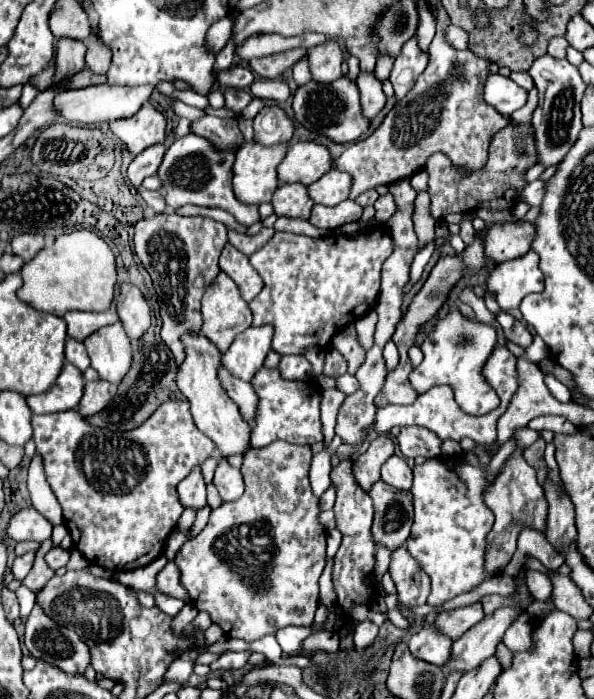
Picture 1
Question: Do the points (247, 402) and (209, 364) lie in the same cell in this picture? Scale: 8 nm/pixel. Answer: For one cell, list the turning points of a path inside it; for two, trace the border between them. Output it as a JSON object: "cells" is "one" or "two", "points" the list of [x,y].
{"cells":"two","points":[[222,365],[220,365],[222,385],[224,385],[228,395],[235,401],[235,404],[237,404],[242,419],[253,426]]}

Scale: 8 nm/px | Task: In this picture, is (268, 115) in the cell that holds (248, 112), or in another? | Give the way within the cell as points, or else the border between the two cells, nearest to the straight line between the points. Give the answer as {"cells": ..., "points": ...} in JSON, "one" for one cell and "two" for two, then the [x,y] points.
{"cells":"two","points":[[253,120],[255,119],[255,116],[257,116],[257,114],[259,113],[259,110],[261,110],[263,106],[267,105],[267,102]]}

